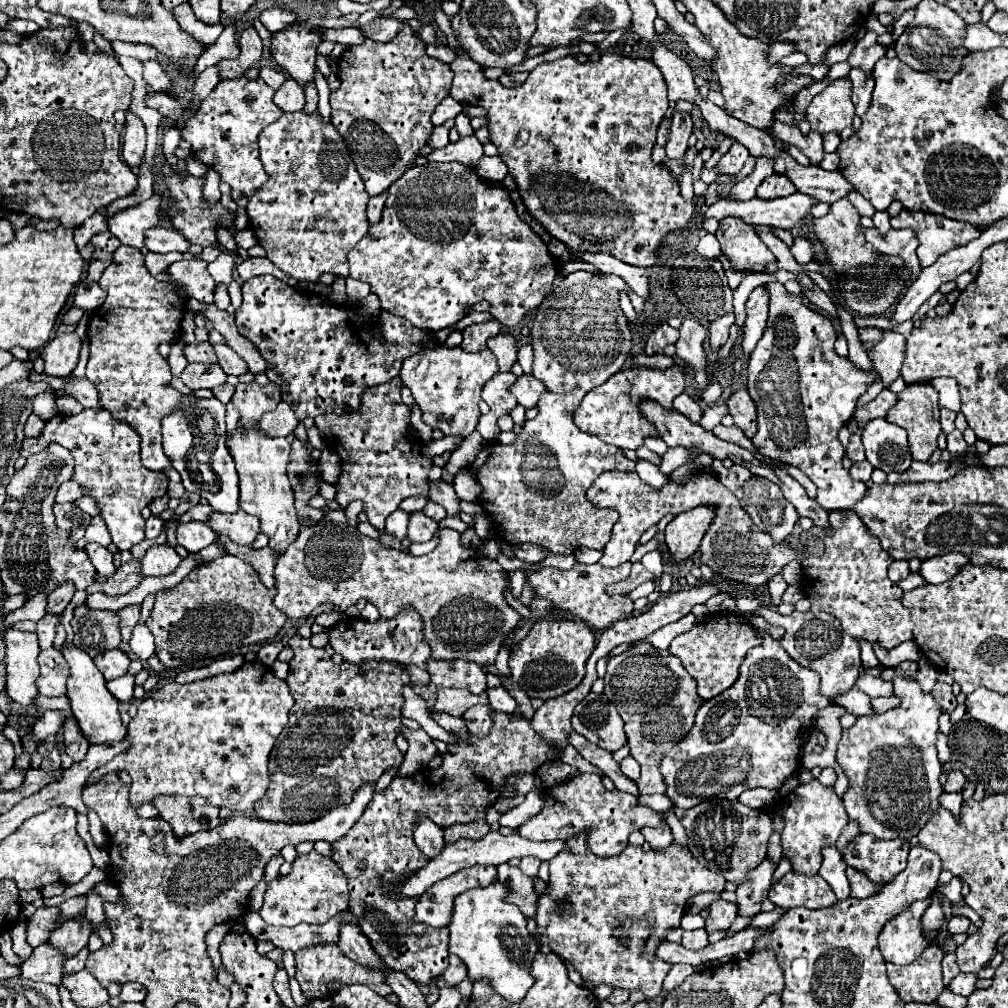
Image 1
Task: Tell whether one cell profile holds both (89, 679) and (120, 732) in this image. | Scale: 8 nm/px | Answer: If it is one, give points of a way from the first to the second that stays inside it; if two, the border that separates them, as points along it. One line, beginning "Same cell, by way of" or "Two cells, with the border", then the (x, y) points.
Same cell, by way of (93, 708)

